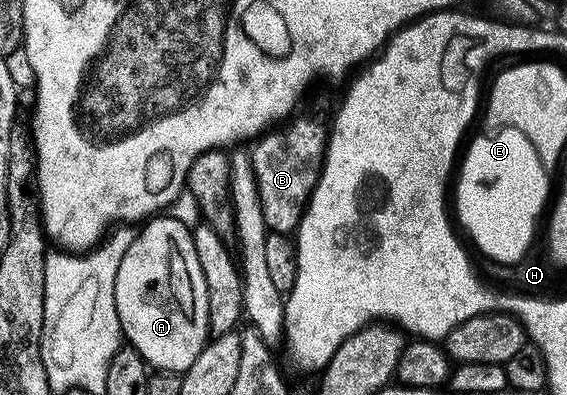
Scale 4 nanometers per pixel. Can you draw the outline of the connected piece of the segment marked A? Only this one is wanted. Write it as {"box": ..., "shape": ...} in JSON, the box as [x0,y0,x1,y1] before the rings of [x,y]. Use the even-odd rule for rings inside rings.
{"box":[115,214,211,374],"shape":[[[165,214],[150,219],[141,230],[117,266],[119,282],[115,282],[115,302],[124,339],[139,350],[150,369],[184,374],[195,366],[211,340],[207,278],[203,278],[199,254],[195,254],[193,232],[183,223]]]}

